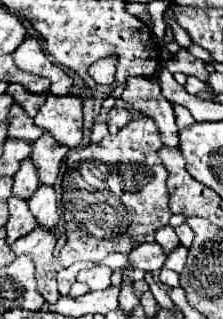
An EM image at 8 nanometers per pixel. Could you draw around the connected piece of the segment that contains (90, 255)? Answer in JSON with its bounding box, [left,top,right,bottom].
[59,116,173,268]

